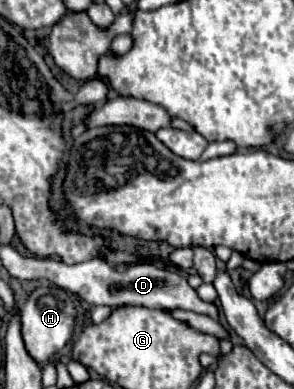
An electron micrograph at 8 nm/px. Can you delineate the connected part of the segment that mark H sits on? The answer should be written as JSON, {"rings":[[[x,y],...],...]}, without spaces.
{"rings":[[[42,286],[36,288],[28,300],[20,306],[20,322],[22,322],[22,338],[28,354],[40,362],[50,362],[72,338],[76,326],[76,306],[72,296],[58,286]]]}

